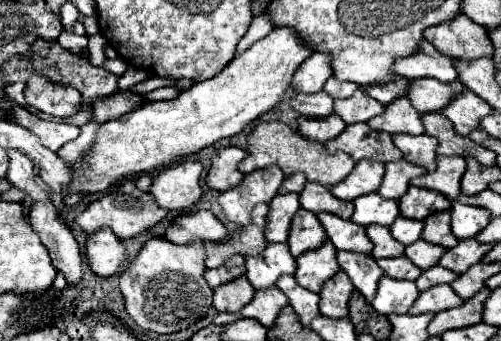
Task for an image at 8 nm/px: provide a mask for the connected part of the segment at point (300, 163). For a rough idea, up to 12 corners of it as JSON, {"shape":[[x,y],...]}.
{"shape":[[282,122],[248,136],[244,174],[278,164],[284,176],[332,188],[354,168]]}

